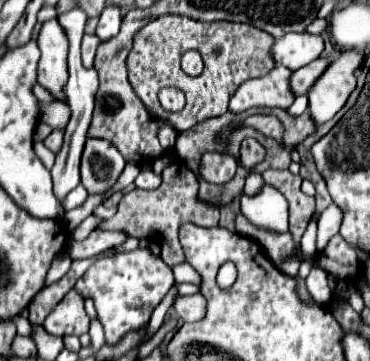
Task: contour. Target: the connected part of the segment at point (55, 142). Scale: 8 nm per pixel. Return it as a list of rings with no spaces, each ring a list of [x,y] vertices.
[[[52,129],[52,133],[44,139],[44,145],[46,145],[50,151],[58,153],[60,147],[62,147],[62,135],[64,135],[64,129]]]

